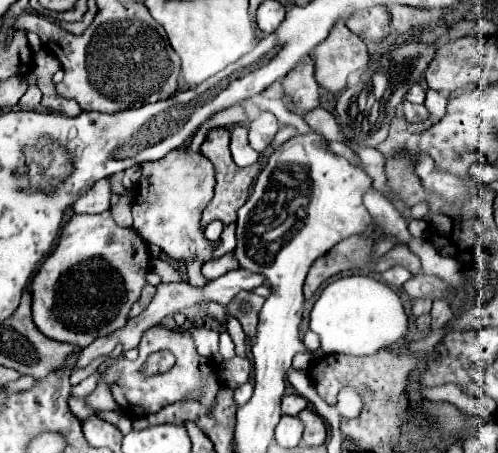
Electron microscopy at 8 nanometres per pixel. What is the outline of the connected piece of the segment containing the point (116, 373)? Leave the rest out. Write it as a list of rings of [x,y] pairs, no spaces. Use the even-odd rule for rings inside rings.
[[[156,324],[152,328],[148,328],[144,334],[142,334],[142,340],[140,340],[140,346],[138,346],[138,360],[134,362],[128,362],[128,360],[122,360],[122,362],[116,362],[112,366],[106,368],[106,384],[110,386],[112,390],[112,396],[114,400],[120,404],[120,408],[126,412],[126,414],[134,414],[134,416],[146,416],[146,414],[152,414],[152,412],[158,412],[162,410],[164,406],[168,404],[174,404],[176,400],[182,400],[186,398],[198,384],[200,380],[204,378],[204,404],[210,406],[216,398],[216,392],[220,388],[220,382],[216,378],[216,370],[218,366],[212,364],[212,360],[200,356],[196,352],[196,346],[194,346],[194,340],[188,332],[180,332],[180,330],[168,330],[166,326],[162,324]],[[156,350],[170,350],[174,356],[176,356],[176,364],[174,364],[174,370],[166,372],[166,374],[158,374],[158,376],[144,376],[142,374],[142,364],[146,362],[146,354],[152,354]]]

